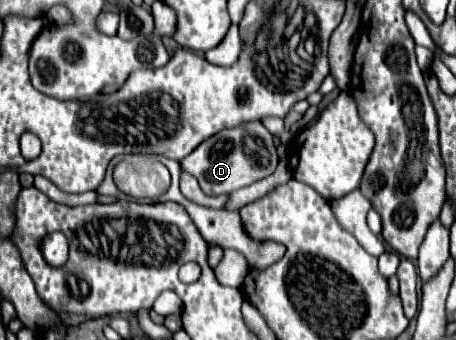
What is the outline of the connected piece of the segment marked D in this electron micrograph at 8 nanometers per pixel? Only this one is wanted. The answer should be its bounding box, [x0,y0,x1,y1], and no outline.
[180,123,278,195]

